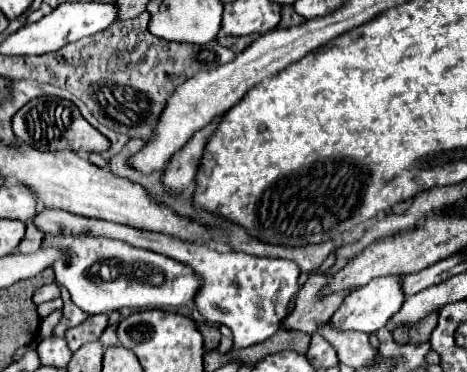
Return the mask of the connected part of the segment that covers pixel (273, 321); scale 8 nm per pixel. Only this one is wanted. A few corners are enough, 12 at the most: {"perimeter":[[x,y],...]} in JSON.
{"perimeter":[[44,208],[42,232],[98,236],[190,264],[196,308],[234,334],[270,338],[298,292],[290,260],[216,252],[106,220]]}

